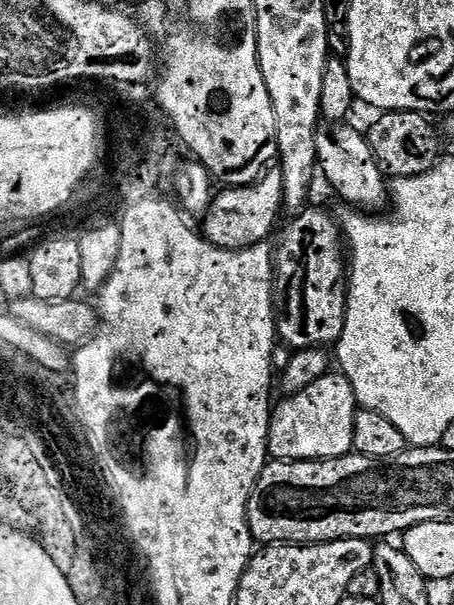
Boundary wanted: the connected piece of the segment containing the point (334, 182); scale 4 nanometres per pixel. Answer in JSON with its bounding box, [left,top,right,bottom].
[316,123,388,211]

